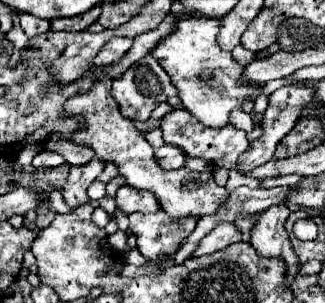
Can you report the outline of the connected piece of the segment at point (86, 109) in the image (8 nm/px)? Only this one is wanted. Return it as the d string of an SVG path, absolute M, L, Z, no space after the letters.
M102 76L96 80L96 84L86 92L78 94L68 100L66 114L82 114L86 120L86 128L82 132L76 132L72 138L78 144L86 144L96 150L96 156L100 160L112 160L122 176L126 178L126 184L138 190L148 190L156 196L160 206L172 216L172 218L184 218L184 216L206 216L216 212L216 208L228 198L228 190L224 186L218 186L210 172L194 172L190 168L178 168L178 170L164 170L154 158L152 146L146 142L144 134L138 132L134 126L134 120L124 118L120 112L120 106L110 94L112 80L108 76Z

